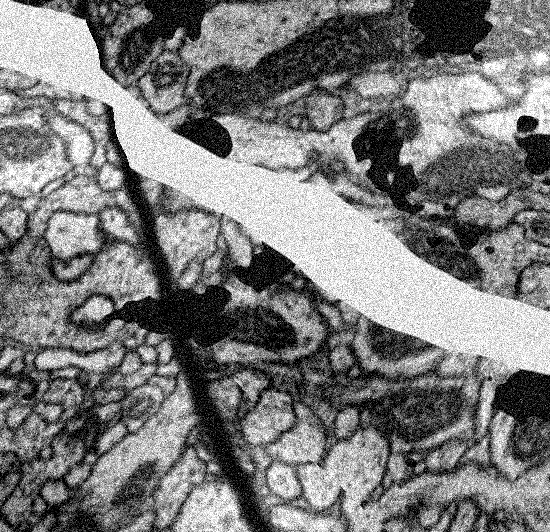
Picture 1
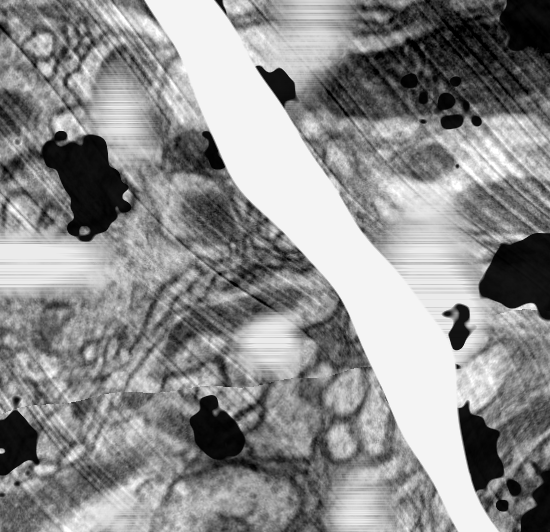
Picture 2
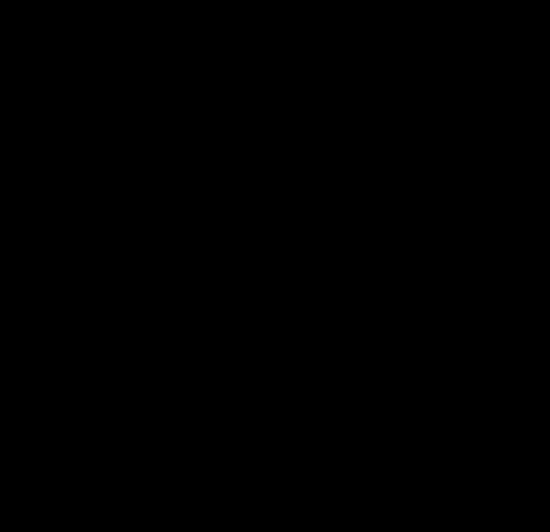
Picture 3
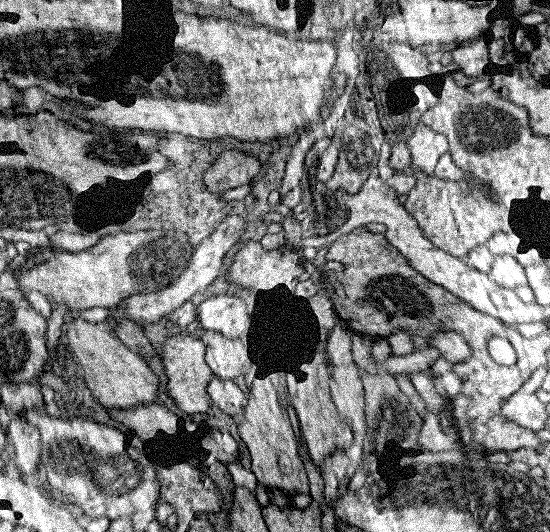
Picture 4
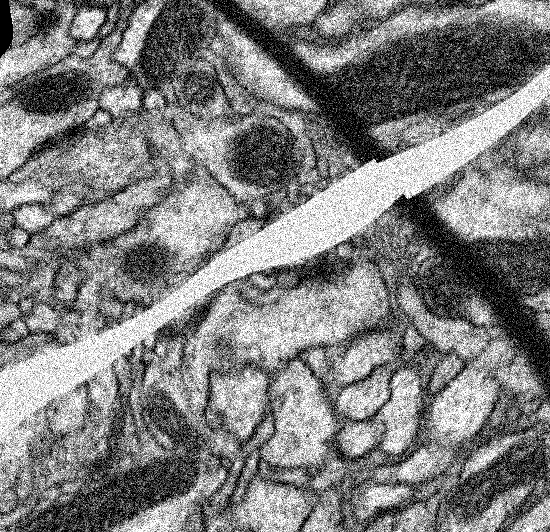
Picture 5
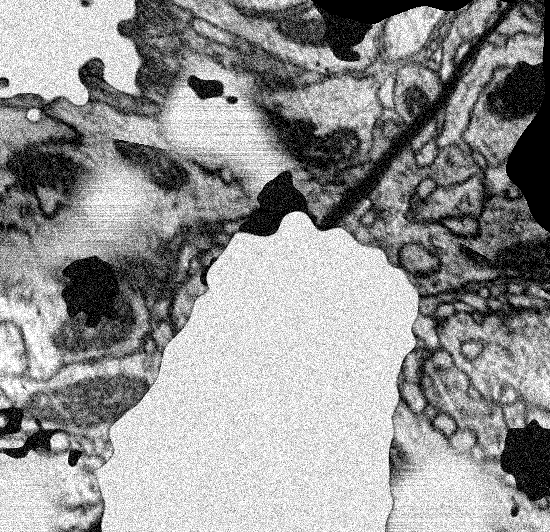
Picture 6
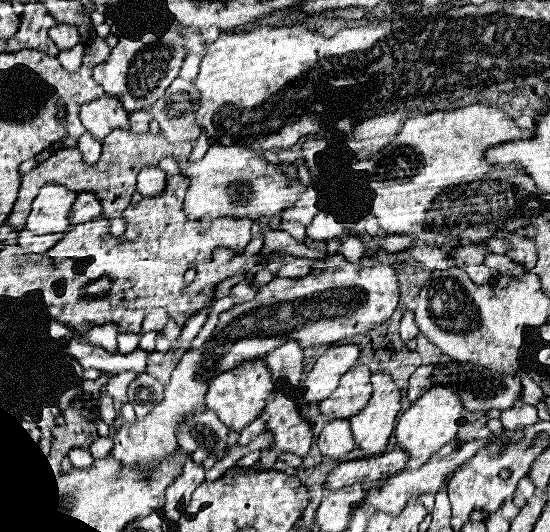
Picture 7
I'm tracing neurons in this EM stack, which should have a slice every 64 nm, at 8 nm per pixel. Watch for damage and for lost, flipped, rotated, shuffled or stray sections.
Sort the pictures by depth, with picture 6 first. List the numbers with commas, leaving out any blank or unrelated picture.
6, 1, 7, 2, 5, 4

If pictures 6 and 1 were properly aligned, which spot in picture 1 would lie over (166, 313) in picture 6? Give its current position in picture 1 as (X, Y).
(342, 335)

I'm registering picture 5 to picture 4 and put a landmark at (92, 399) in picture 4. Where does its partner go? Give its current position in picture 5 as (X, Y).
(491, 419)

